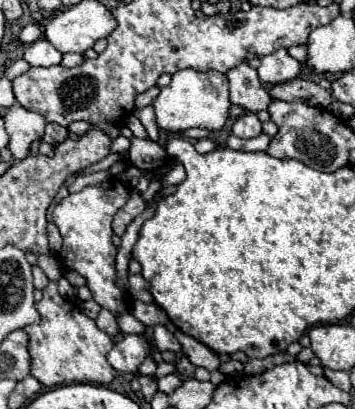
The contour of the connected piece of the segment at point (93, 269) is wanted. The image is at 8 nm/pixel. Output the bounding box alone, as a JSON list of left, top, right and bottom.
[52,179,130,315]

